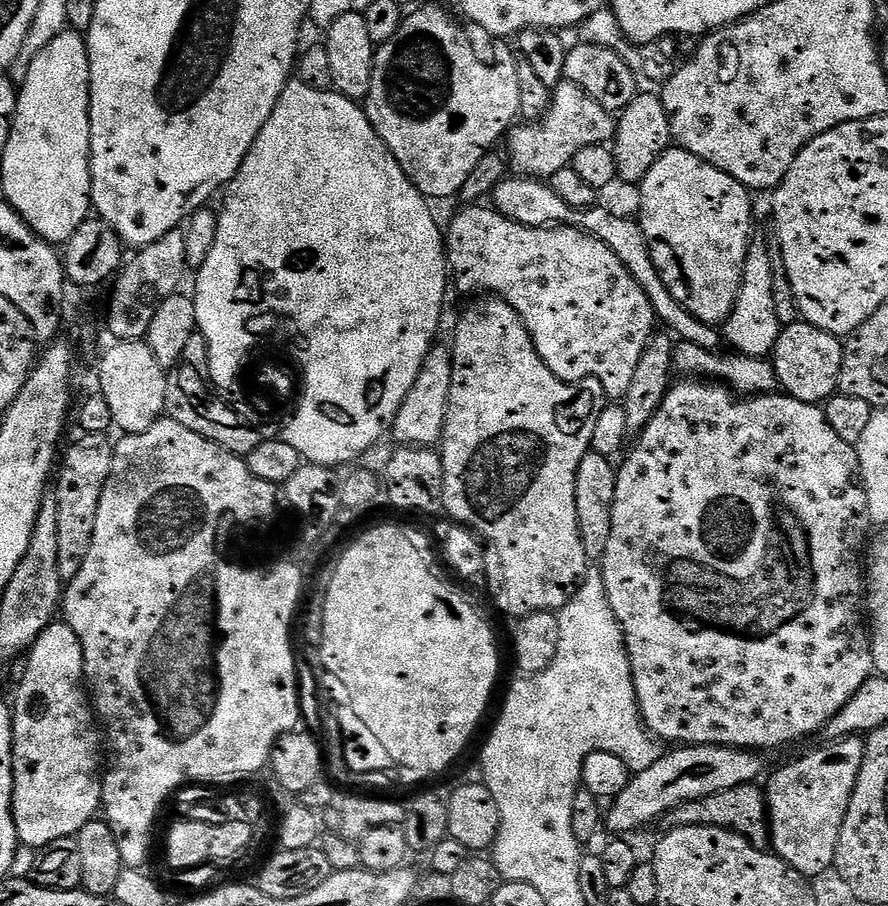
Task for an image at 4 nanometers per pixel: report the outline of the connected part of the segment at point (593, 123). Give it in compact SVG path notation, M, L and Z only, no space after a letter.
M560 82L551 93L551 104L548 112L539 122L524 122L513 127L507 133L508 156L506 164L512 168L517 177L531 178L533 181L547 181L549 178L559 176L571 165L574 154L586 146L588 140L597 144L604 144L600 136L608 132L608 128L616 128L616 120L608 124L608 119L613 116L604 105L597 100L592 100L576 84Z

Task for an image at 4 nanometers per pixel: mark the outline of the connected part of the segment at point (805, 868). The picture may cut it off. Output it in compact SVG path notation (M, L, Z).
M849 736L847 738L841 739L839 742L828 742L825 748L820 748L817 752L812 752L809 756L804 756L801 760L796 760L793 764L788 764L776 777L773 778L772 784L776 788L772 788L769 792L766 792L766 816L770 821L772 820L772 844L774 847L775 855L779 856L780 859L787 862L789 866L795 872L799 872L801 876L805 878L817 878L823 875L824 872L831 869L835 862L835 850L839 846L839 836L844 830L844 822L849 818L851 809L851 794L854 792L854 786L856 779L858 778L860 763L863 760L863 752L860 750L861 744L865 741L862 740L859 744L856 742L860 739L860 736Z

